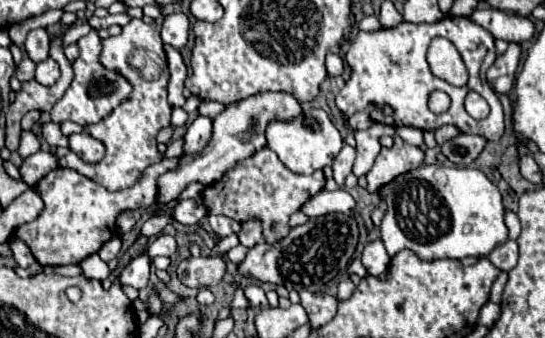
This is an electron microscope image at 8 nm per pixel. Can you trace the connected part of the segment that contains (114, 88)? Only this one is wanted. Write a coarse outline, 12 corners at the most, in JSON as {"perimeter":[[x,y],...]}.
{"perimeter":[[83,36],[75,78],[51,120],[81,126],[109,116],[133,86],[101,66],[101,38]]}

